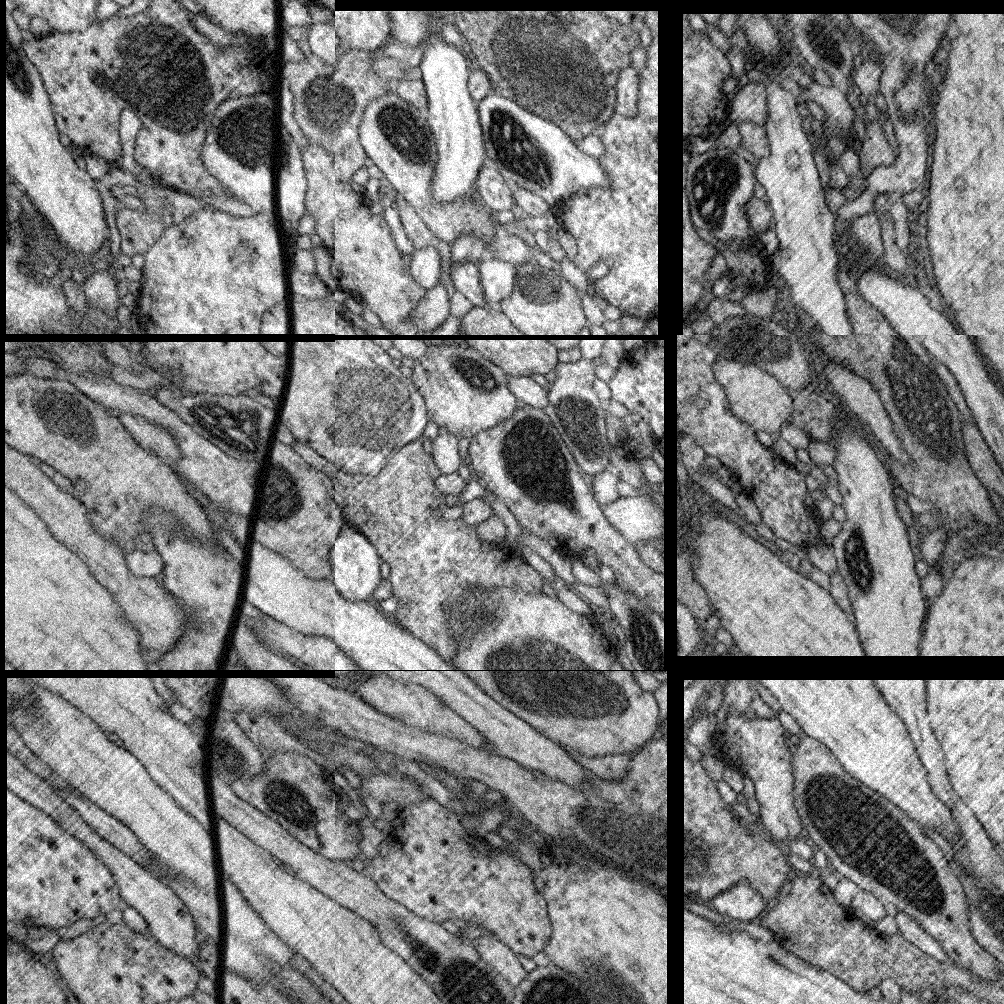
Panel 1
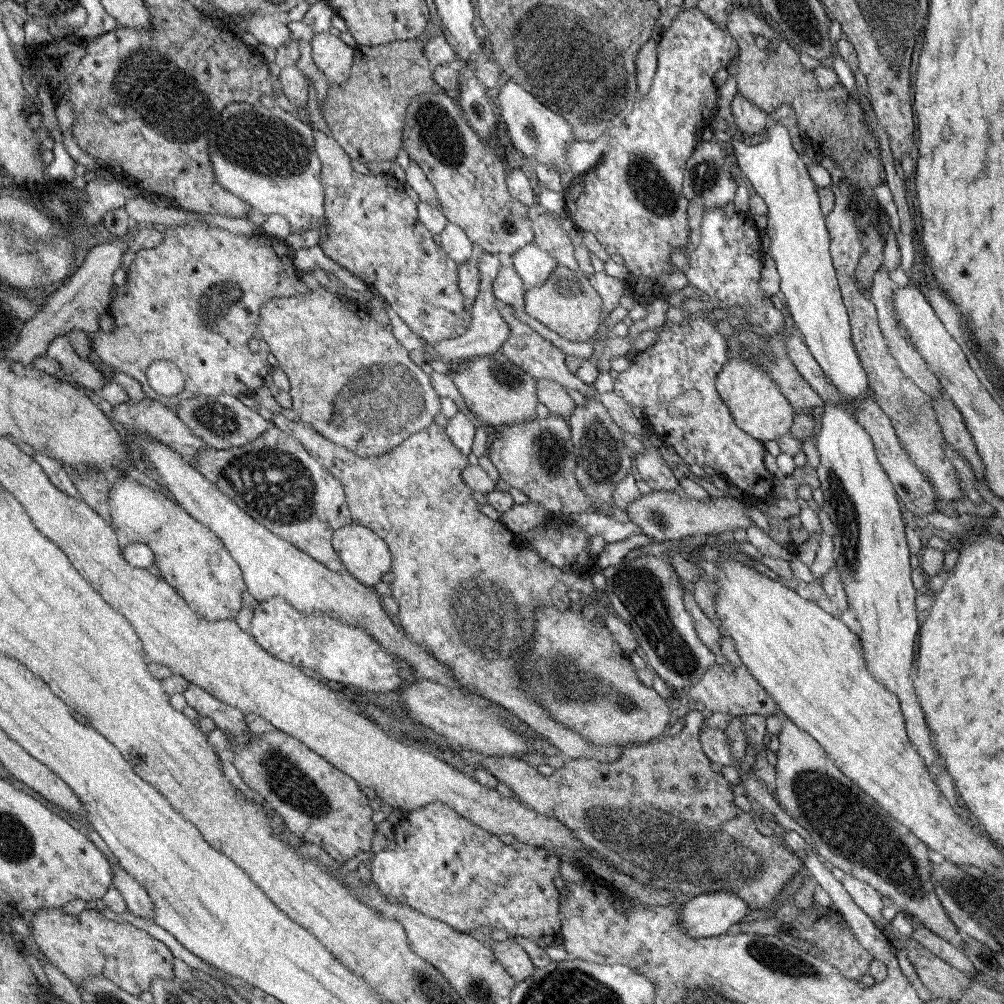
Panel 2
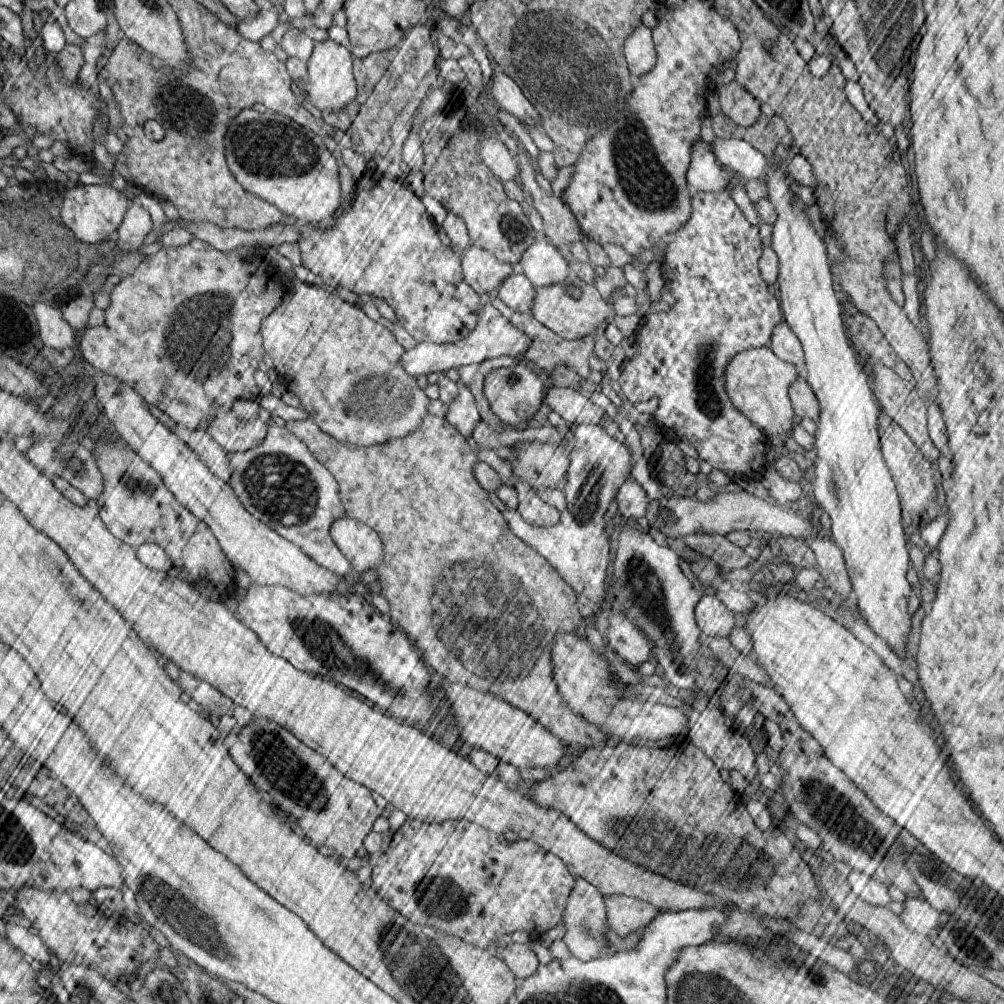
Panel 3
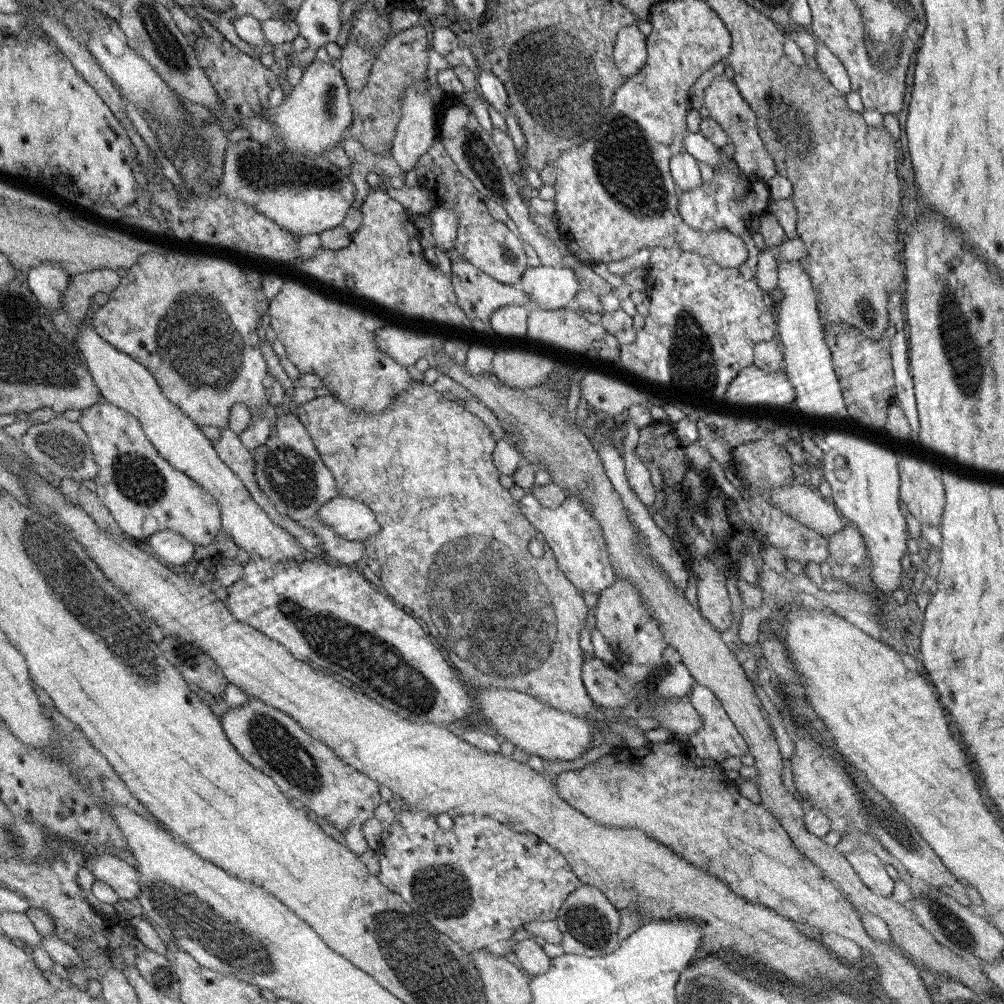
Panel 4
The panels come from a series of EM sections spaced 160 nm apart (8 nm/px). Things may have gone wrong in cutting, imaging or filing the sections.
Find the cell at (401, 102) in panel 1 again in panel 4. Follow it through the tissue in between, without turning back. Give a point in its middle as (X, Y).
(480, 239)

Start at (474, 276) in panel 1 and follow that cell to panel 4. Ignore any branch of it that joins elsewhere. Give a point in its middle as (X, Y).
(510, 323)

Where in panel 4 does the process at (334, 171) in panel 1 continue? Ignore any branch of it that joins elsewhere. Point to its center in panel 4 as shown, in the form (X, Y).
(381, 280)

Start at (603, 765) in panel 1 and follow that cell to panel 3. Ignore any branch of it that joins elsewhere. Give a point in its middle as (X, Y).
(484, 607)

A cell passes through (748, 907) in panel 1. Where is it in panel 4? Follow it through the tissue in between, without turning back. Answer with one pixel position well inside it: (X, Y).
(636, 984)

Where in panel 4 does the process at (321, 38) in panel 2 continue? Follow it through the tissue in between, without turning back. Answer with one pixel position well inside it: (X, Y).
(311, 120)

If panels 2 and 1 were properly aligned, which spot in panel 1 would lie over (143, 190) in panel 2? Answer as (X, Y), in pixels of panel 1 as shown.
(157, 190)

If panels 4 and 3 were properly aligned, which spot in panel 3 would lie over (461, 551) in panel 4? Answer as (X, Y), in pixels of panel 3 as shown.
(456, 566)

